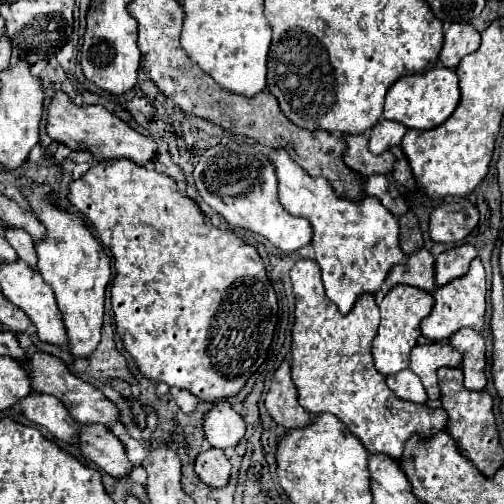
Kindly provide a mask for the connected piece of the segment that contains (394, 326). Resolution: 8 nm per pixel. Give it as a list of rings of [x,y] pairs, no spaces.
[[[394,286],[382,300],[380,312],[382,312],[382,322],[378,328],[378,334],[374,338],[374,362],[376,370],[382,376],[396,374],[400,370],[406,370],[410,366],[410,350],[416,346],[420,338],[420,322],[430,314],[434,306],[432,294],[424,294],[424,290],[412,288],[412,286]]]

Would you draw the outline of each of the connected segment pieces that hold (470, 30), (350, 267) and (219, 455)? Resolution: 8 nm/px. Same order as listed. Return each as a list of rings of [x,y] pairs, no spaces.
[[[452,24],[444,36],[444,48],[440,52],[440,64],[456,70],[460,60],[466,54],[472,54],[480,48],[480,34],[470,24]]]
[[[274,150],[270,154],[270,158],[272,158],[272,164],[276,166],[276,174],[278,174],[278,182],[280,182],[278,184],[278,194],[280,194],[282,206],[290,214],[302,212],[298,216],[306,218],[314,228],[312,246],[316,250],[316,262],[318,262],[318,266],[322,270],[322,282],[324,282],[324,288],[326,288],[326,296],[338,306],[340,314],[348,314],[354,308],[354,302],[362,294],[376,294],[382,288],[382,282],[386,280],[392,266],[404,264],[406,254],[400,250],[400,224],[398,224],[398,218],[392,216],[390,210],[386,210],[380,204],[378,198],[368,196],[362,202],[348,202],[348,200],[338,198],[326,178],[308,176],[304,172],[304,168],[300,168],[284,150]]]
[[[222,450],[200,452],[196,458],[196,474],[210,488],[222,488],[230,480],[230,460]]]

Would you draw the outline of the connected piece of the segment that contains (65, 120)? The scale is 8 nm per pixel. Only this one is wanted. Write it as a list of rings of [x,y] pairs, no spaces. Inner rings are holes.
[[[64,92],[54,94],[54,98],[48,106],[46,130],[56,142],[60,142],[72,150],[86,150],[88,148],[88,152],[94,156],[96,162],[128,158],[128,160],[134,160],[134,162],[146,166],[158,154],[158,144],[154,138],[136,132],[124,120],[110,114],[104,106],[76,106],[68,98],[68,94],[64,94]]]

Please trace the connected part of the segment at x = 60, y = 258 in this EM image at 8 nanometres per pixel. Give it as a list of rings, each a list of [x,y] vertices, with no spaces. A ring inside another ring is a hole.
[[[48,184],[22,188],[22,194],[30,202],[32,212],[36,214],[36,218],[40,218],[40,222],[44,222],[48,230],[48,238],[44,238],[44,242],[32,242],[32,236],[26,230],[4,228],[4,236],[8,244],[18,252],[18,258],[28,262],[32,268],[38,268],[42,278],[54,288],[58,308],[64,316],[72,356],[90,356],[100,342],[100,328],[104,318],[104,294],[112,274],[110,258],[106,256],[102,244],[88,230],[84,218],[58,208],[50,192],[52,188]]]

